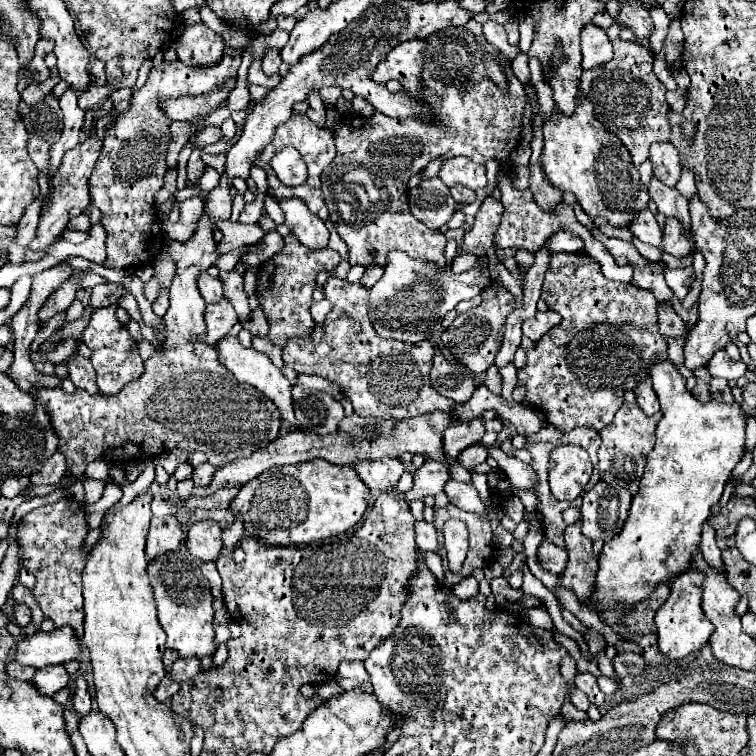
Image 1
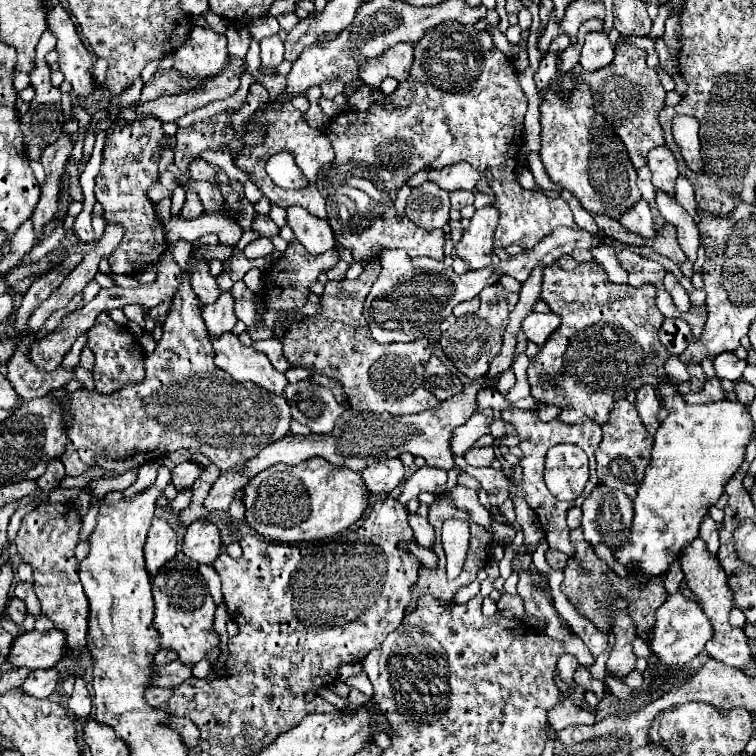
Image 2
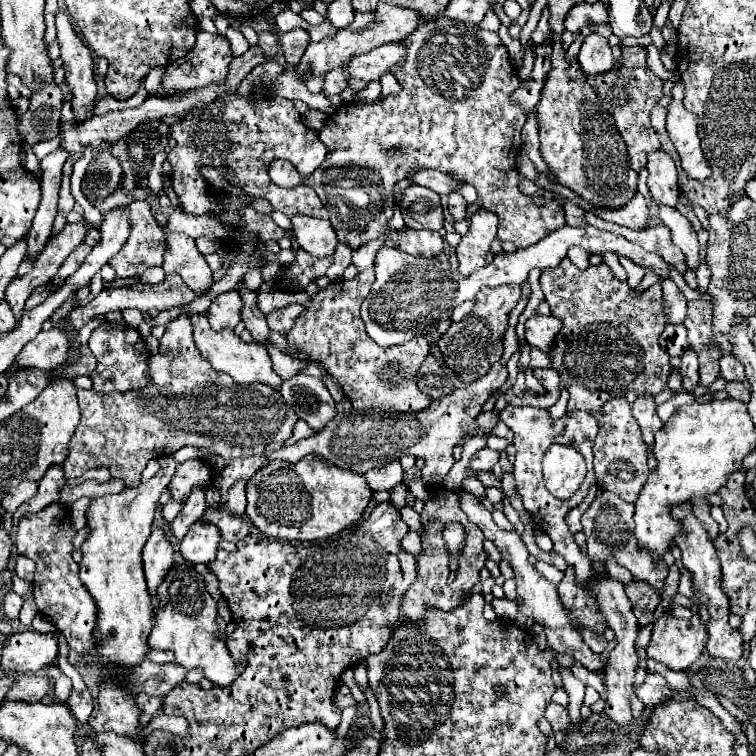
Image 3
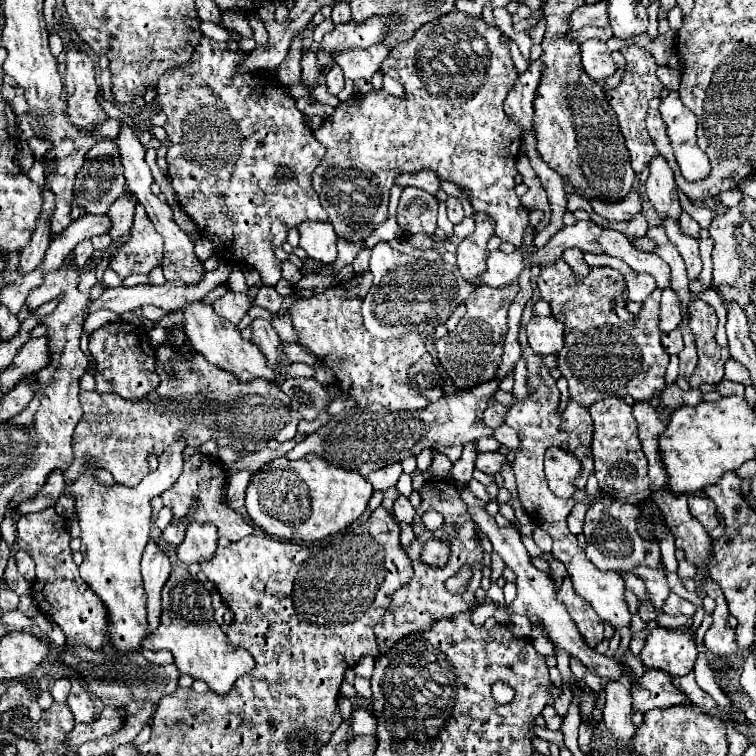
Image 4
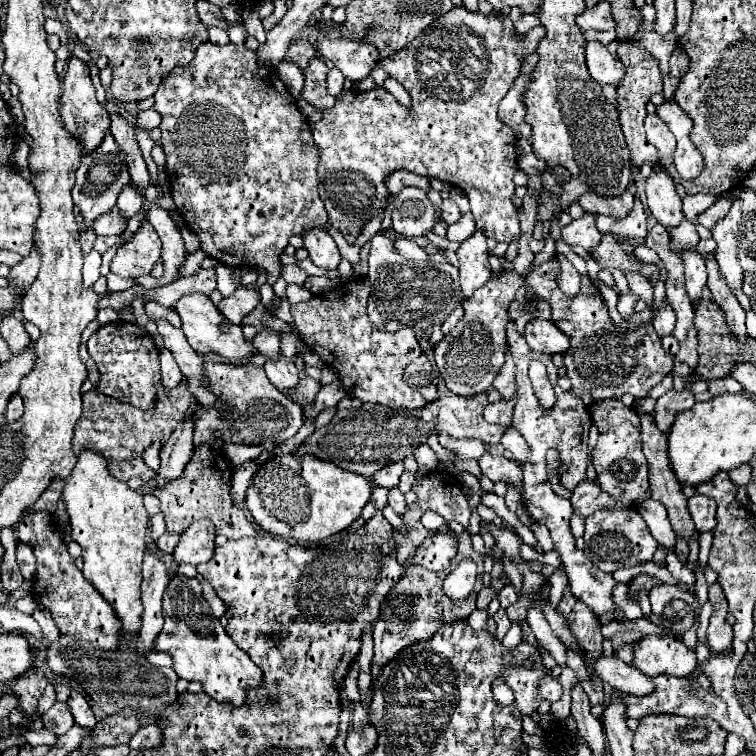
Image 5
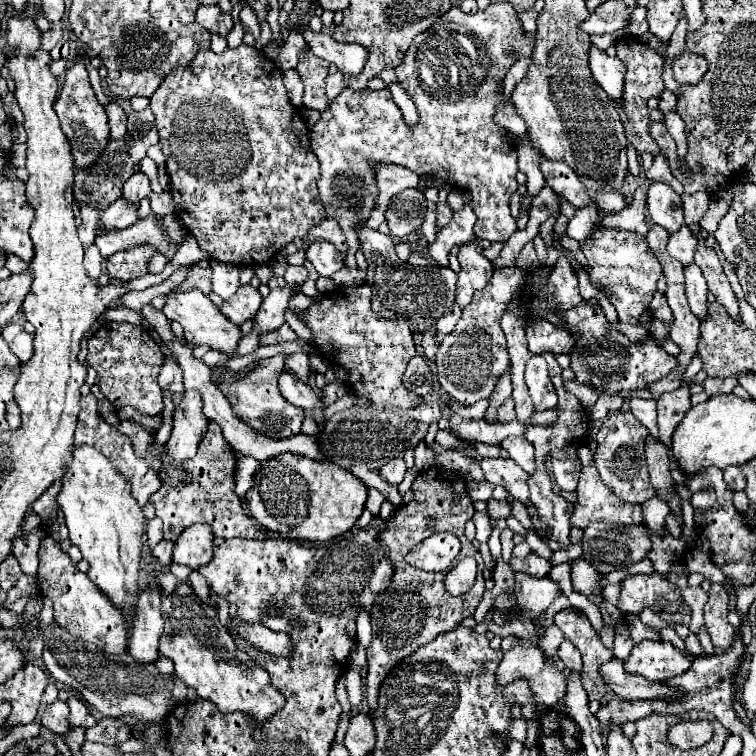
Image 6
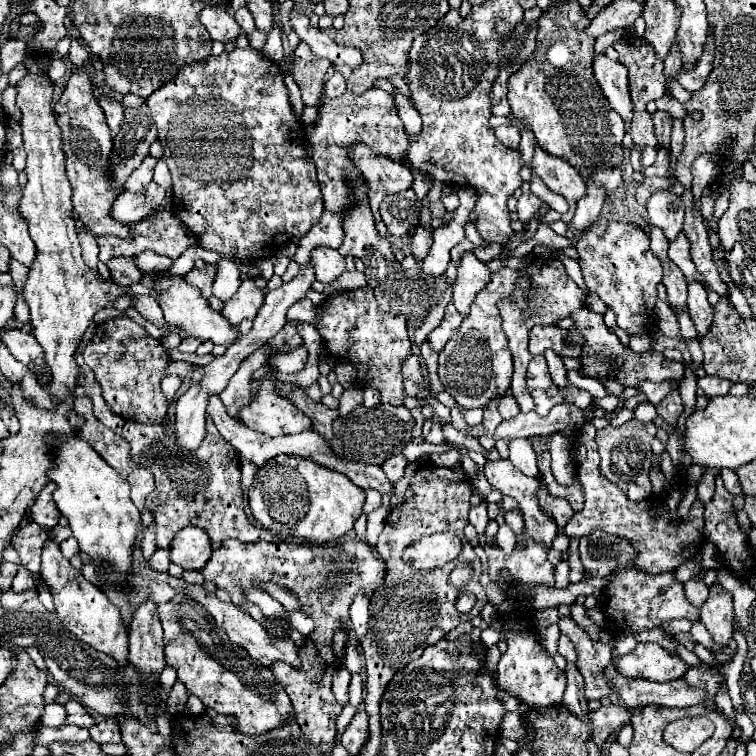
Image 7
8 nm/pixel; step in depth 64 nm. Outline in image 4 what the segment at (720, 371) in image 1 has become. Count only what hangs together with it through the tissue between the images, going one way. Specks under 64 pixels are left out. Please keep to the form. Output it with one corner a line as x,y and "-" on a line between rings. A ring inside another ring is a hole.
728,358
728,360
726,360
726,364
724,364
724,378
726,378
726,380
732,380
732,382
740,382
740,384
744,384
744,386
752,384
750,372
748,372
740,362
736,362
734,358

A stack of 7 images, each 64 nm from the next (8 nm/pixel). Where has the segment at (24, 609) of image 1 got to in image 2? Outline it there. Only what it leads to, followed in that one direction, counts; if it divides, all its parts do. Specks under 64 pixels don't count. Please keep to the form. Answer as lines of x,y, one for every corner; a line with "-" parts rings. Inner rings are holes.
12,598
10,604
8,604
8,614
20,626
26,620
26,606
24,606
24,602
18,600
18,598

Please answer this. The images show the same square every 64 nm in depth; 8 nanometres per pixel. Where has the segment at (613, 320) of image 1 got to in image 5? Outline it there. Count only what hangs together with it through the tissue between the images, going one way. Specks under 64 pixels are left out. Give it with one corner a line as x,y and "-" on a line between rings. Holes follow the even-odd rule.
552,256
548,262
536,266
526,280
536,292
536,296
548,300
548,304
552,306
552,320
556,322
560,320
560,328
566,330
570,338
570,348
568,352
562,354
566,376
572,382
570,392
578,398
590,394
594,400
622,398
624,394
632,394
634,398
646,398
648,392
656,384
660,384
660,380
674,366
672,356
662,348
660,336
652,328
652,320
638,326
636,330
626,330
616,326
594,282
592,282
592,288
596,290
594,294
578,292
576,296
570,298
564,296
564,292
560,292
560,286
556,284
558,270
560,264
556,256

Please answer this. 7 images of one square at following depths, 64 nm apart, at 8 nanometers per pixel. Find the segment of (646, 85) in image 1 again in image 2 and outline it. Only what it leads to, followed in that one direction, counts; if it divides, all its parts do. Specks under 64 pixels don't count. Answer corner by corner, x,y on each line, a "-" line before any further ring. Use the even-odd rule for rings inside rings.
616,44
614,60
610,66
596,70
596,72
582,72
580,78
592,90
594,108
596,112
604,112
606,120
622,138
624,146
628,148
630,160
634,168
646,166
646,154
654,146
664,144
664,130
658,122
660,110
664,104
664,88
658,80
658,74
646,64
646,52
636,48
634,44

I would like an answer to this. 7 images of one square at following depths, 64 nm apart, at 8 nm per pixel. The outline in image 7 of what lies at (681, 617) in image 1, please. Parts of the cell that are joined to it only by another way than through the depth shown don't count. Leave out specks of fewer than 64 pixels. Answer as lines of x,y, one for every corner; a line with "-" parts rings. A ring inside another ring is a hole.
648,642
638,644
630,654
618,658
616,668
628,678
646,678
654,682
678,680
688,670
678,654

